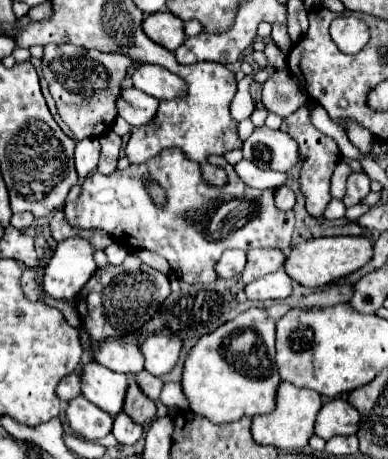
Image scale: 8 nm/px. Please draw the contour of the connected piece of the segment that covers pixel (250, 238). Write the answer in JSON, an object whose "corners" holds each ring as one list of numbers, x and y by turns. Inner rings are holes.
{"corners":[[167,149,161,155,149,159,141,165,129,165,125,171,115,171,111,175,91,173,83,181,81,195,65,205,65,217,71,225,83,227,83,229,103,229,107,231,119,245,129,247,133,251,147,249,161,257,165,257,171,265,171,269,179,275,185,283,211,283,215,281,215,263,227,249,287,249,291,245,291,235,295,231,295,213,293,211,281,211,275,205,275,189,253,189,245,185,233,171,233,165,229,165,223,157,211,155,211,165,221,167,227,173,227,183,217,187,209,185,203,179,201,165,195,161,189,161,181,149],[149,183,157,183,165,191,165,205,157,205,149,193]]}

